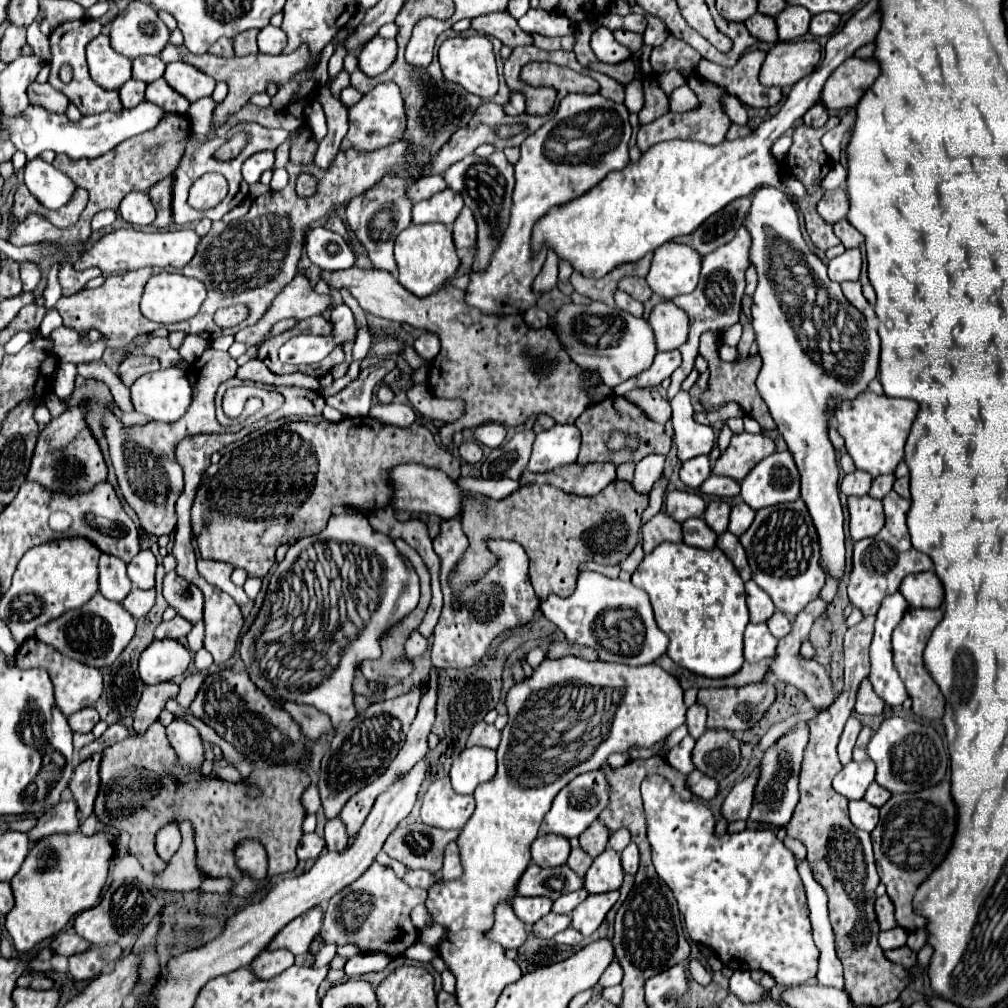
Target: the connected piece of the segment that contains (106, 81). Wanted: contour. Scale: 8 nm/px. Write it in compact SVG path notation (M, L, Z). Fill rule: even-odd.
M98 35L86 47L90 77L104 89L120 89L132 77L132 61L116 53L110 37Z

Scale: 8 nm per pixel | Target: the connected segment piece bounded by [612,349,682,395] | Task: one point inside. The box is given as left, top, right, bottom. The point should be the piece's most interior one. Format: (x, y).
(664, 364)

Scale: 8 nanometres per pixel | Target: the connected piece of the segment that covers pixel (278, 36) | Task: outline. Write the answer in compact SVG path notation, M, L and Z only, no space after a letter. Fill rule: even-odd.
M264 27L258 35L258 49L264 55L280 55L286 45L286 33L280 27Z

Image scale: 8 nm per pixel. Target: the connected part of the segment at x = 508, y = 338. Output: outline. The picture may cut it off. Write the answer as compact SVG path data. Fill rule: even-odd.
M346 269L340 273L322 273L322 279L328 281L330 289L344 289L348 287L350 293L358 299L360 307L366 313L372 313L376 317L388 319L388 321L398 321L398 323L408 323L412 327L436 333L440 337L442 349L440 353L428 363L428 383L430 389L436 397L442 399L462 399L464 401L464 415L456 419L454 423L446 423L440 429L440 439L444 445L452 443L452 433L462 431L462 429L474 429L482 423L494 421L502 423L504 427L516 427L522 425L528 417L546 413L556 419L556 423L574 423L576 417L586 411L590 405L594 405L594 399L588 395L590 389L602 385L602 379L598 371L592 369L582 369L576 365L564 345L560 343L558 335L554 333L552 327L542 327L534 329L530 327L522 315L512 315L512 317L488 317L480 313L478 309L472 309L470 305L464 305L464 291L444 285L436 293L428 297L412 297L392 273L380 271L380 269ZM584 373L590 373L584 377Z

